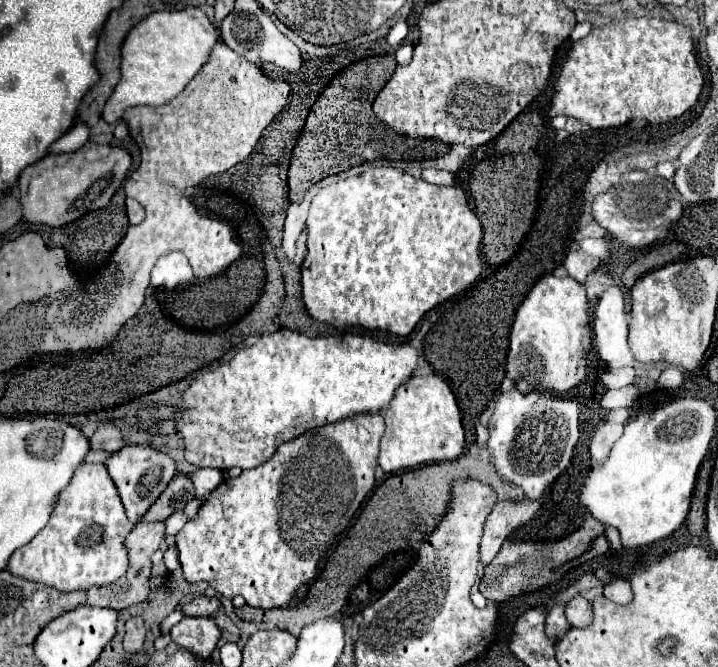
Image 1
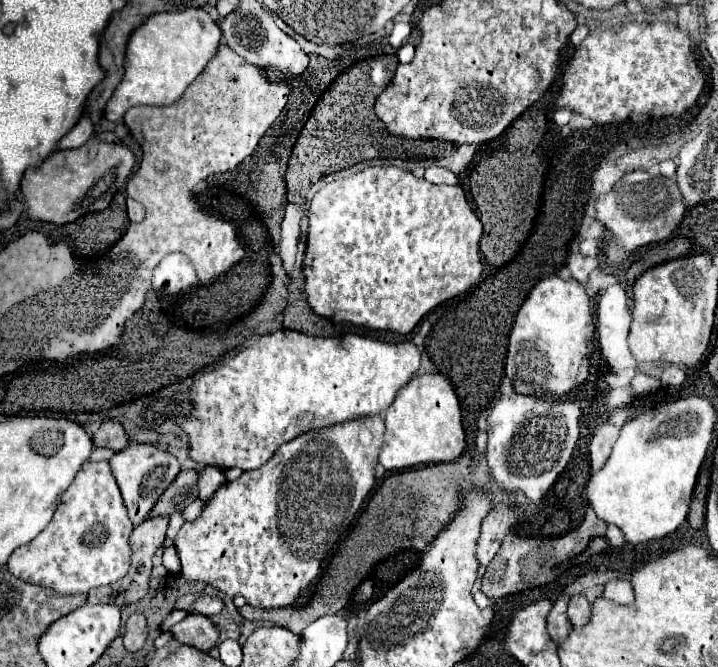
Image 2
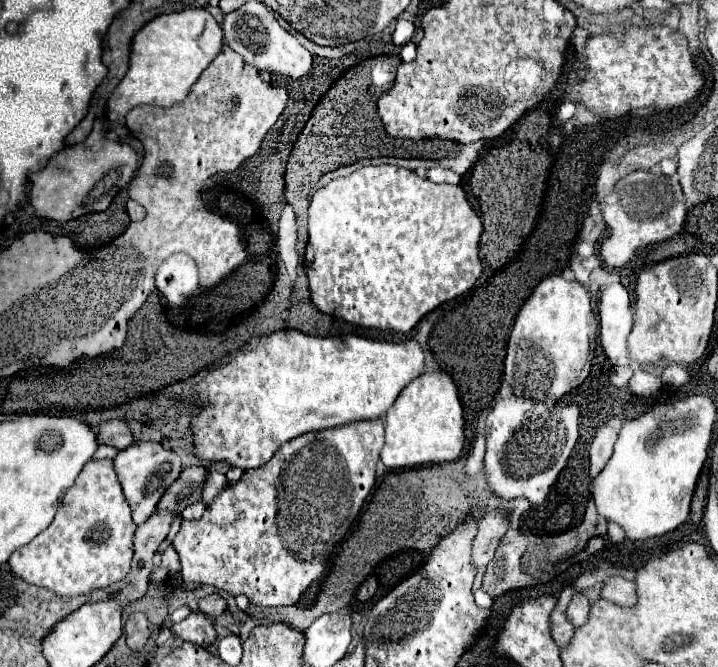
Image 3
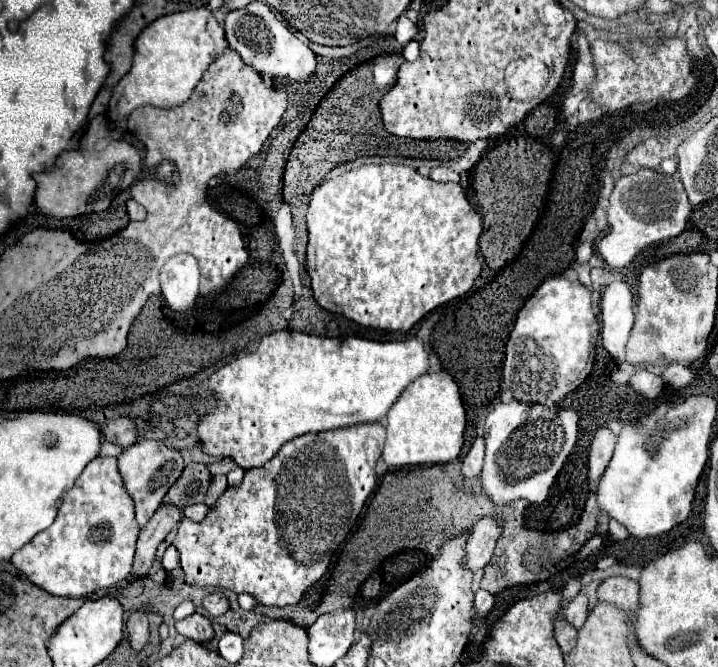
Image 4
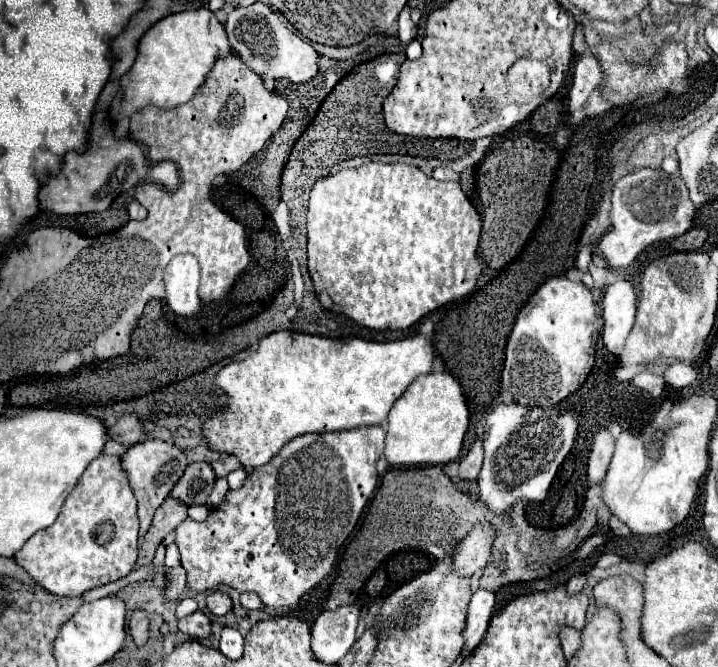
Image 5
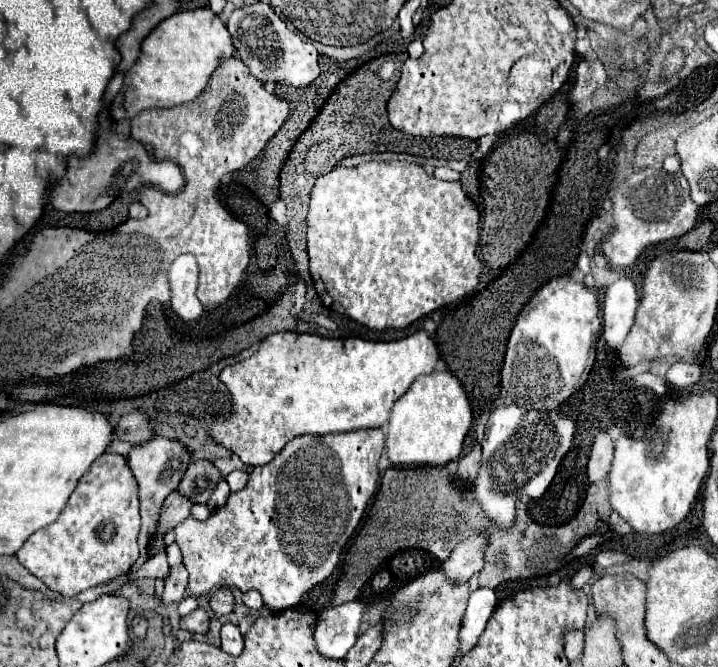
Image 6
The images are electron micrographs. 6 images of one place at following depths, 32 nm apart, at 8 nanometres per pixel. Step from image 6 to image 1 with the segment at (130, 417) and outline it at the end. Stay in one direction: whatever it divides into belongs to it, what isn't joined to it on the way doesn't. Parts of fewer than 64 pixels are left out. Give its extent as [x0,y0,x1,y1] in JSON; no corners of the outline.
[90,422,126,452]

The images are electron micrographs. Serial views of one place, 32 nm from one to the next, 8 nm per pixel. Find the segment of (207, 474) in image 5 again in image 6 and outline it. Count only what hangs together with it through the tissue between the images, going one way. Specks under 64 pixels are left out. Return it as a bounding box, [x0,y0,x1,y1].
[178,460,224,504]

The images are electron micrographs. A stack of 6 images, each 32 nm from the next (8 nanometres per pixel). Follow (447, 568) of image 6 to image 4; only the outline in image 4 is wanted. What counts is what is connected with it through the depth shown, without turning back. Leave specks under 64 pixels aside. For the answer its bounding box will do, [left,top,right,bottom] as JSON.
[464,518,502,572]

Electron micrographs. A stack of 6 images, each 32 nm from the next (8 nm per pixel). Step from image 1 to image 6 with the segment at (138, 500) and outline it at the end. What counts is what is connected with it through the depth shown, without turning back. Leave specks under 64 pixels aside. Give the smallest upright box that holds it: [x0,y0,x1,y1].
[114,436,190,580]

